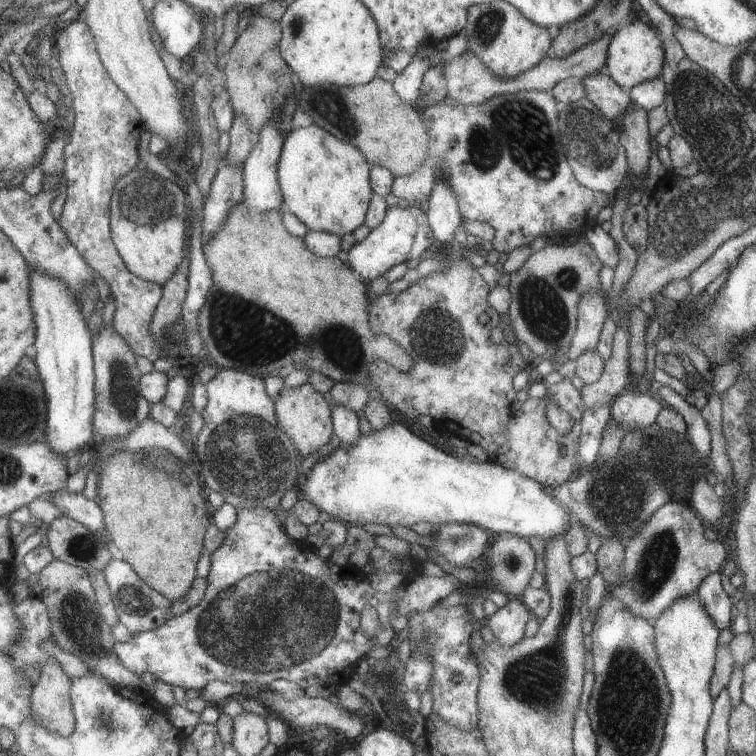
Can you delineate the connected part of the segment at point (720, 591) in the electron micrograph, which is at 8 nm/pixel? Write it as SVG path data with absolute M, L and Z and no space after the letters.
M721 573L710 574L698 588L697 596L705 605L708 617L718 628L718 631L731 627L731 607L733 604L722 587Z

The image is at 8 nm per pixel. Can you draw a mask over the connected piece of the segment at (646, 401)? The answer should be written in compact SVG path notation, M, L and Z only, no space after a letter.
M630 387L610 406L612 421L627 431L639 429L644 432L645 428L658 421L656 417L665 404L652 390L644 392Z

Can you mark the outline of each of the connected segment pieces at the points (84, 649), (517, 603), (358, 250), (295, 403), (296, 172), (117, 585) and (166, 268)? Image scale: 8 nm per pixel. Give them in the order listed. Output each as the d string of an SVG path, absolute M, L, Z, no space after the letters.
M55 559L39 576L39 584L43 587L40 598L49 613L51 638L55 644L61 650L76 656L92 672L108 678L112 683L126 686L137 694L148 690L139 676L117 658L115 652L117 641L112 635L111 627L101 616L89 574L76 566Z
M511 599L489 618L488 626L497 642L504 647L515 646L525 636L527 623L533 618L520 599Z
M397 205L388 208L382 224L371 230L365 240L352 246L348 251L348 261L350 267L367 283L386 275L394 266L421 257L424 252L437 246L435 234L429 226L425 212L418 208L400 208Z
M305 383L296 389L282 388L276 398L275 414L279 426L292 438L301 458L307 458L319 451L333 438L333 413L329 398L318 393L312 384Z
M312 124L287 134L277 167L284 209L298 217L310 231L323 231L341 238L365 224L373 196L372 166L356 147L336 139Z
M112 559L103 574L105 575L119 622L133 634L155 630L172 618L170 612L173 606L172 602L168 601L168 598L165 598L159 591L150 588L144 580L141 580L128 562Z
M140 164L115 184L109 208L112 241L128 271L163 286L177 270L188 246L190 214L182 188Z

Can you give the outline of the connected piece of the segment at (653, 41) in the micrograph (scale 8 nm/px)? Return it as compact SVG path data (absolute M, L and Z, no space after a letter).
M634 16L630 25L622 25L618 31L612 33L605 71L620 87L628 91L642 82L661 77L664 60L664 44L660 41L655 28Z

